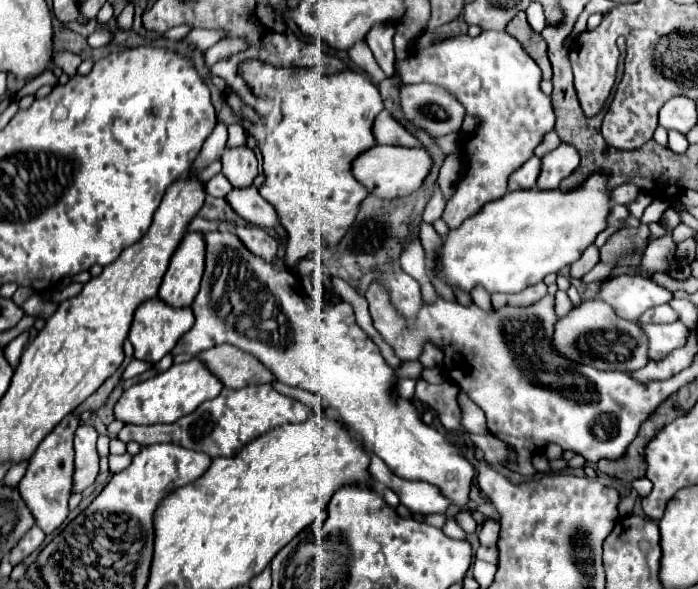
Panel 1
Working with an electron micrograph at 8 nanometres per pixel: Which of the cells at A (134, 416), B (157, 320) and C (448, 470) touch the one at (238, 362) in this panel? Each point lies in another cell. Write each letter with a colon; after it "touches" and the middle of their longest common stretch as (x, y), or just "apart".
A: touches (211, 370)
B: apart
C: touches (243, 351)

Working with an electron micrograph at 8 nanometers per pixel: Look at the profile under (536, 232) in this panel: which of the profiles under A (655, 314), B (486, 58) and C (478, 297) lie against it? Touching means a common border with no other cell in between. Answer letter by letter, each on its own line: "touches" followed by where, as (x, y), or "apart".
A: apart
B: touches (479, 210)
C: touches (483, 287)

